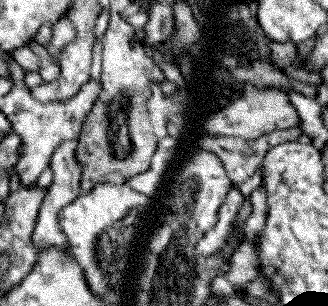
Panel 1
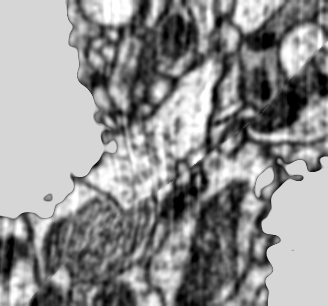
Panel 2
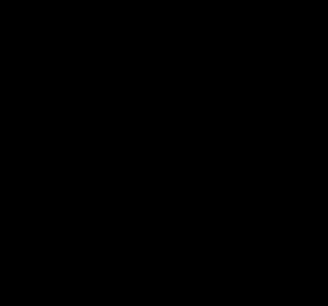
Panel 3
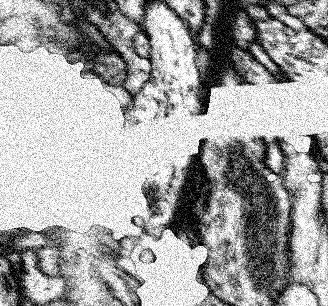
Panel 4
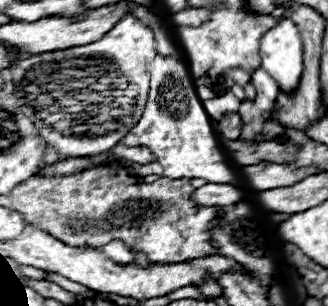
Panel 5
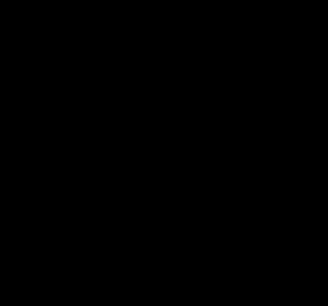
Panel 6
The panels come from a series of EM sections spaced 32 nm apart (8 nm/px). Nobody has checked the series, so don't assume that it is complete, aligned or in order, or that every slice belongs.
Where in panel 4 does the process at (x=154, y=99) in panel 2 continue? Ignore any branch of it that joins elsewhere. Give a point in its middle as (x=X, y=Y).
(x=142, y=45)

